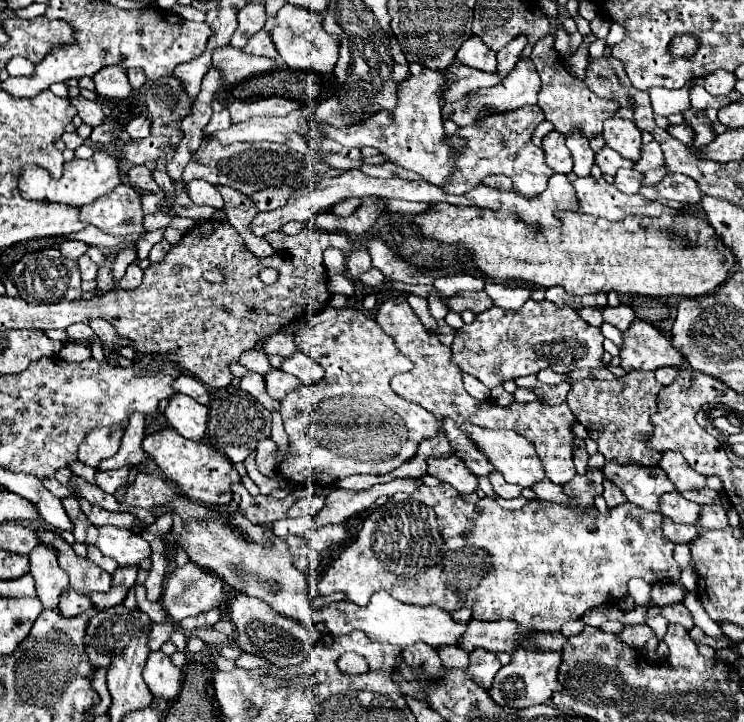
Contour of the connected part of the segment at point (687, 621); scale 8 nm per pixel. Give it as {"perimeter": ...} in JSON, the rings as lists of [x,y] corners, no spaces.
{"perimeter":[[[678,604],[678,606],[666,606],[666,608],[660,608],[658,614],[662,614],[668,622],[676,622],[680,626],[684,626],[686,630],[692,628],[692,616],[690,612],[686,610],[684,604]]]}

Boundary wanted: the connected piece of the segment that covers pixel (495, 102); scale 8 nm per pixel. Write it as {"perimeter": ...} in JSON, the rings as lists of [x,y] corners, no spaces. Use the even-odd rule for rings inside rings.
{"perimeter":[[[518,60],[516,68],[498,86],[494,86],[494,88],[478,88],[474,92],[468,92],[462,100],[446,102],[442,106],[442,116],[446,120],[452,120],[460,128],[464,128],[464,126],[480,126],[482,120],[486,120],[488,116],[506,114],[506,112],[512,112],[512,110],[516,110],[520,106],[536,104],[538,102],[538,92],[540,92],[540,78],[538,78],[538,72],[534,70],[532,60]]]}

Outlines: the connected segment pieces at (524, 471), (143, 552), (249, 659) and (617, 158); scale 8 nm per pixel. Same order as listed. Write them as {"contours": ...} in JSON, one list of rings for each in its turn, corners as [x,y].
{"contours":[[[[466,422],[462,430],[466,432],[468,440],[478,448],[478,452],[486,456],[490,466],[494,466],[494,470],[498,470],[504,476],[506,482],[520,484],[522,488],[530,488],[532,484],[544,478],[544,470],[542,470],[542,464],[538,462],[538,456],[534,454],[534,448],[520,434],[514,434],[512,430],[486,430],[470,422]]],[[[100,526],[98,532],[100,534],[98,534],[96,546],[104,556],[114,558],[120,566],[140,566],[140,562],[150,558],[152,554],[150,544],[142,536],[130,530]]],[[[244,652],[244,654],[236,660],[236,666],[246,668],[246,670],[254,670],[254,668],[262,668],[262,666],[272,666],[272,662],[268,662],[268,660],[262,658],[262,656],[256,656],[256,654],[248,654],[248,652]]],[[[604,146],[600,152],[596,152],[596,164],[600,166],[600,170],[604,174],[616,174],[618,168],[632,168],[630,160],[624,160],[618,152],[610,150],[608,146]]]]}

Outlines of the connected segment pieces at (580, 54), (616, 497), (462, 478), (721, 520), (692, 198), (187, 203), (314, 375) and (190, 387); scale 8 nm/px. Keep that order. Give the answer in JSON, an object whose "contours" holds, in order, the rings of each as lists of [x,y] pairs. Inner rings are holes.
{"contours":[[[[588,34],[583,37],[583,41],[579,49],[574,55],[569,58],[568,65],[570,67],[570,73],[581,80],[586,77],[586,68],[588,67],[588,49],[590,44],[593,43],[597,38],[592,34]]],[[[604,480],[604,494],[602,496],[604,496],[604,500],[606,500],[608,506],[618,506],[618,504],[626,502],[626,498],[622,496],[622,492],[610,480]]],[[[454,454],[430,456],[426,462],[430,476],[454,486],[460,494],[470,494],[476,490],[476,476],[470,474]]],[[[704,504],[700,506],[700,516],[696,522],[704,530],[714,530],[714,528],[728,528],[728,518],[726,510],[720,504]]],[[[668,172],[658,184],[654,184],[654,190],[658,192],[660,200],[680,202],[680,204],[696,204],[698,198],[704,196],[692,178],[672,172]]],[[[174,184],[174,186],[176,186],[176,200],[172,202],[172,209],[176,212],[176,216],[191,218],[194,221],[200,219],[209,220],[211,218],[212,214],[216,211],[215,208],[194,204],[184,194],[180,184]]],[[[296,352],[294,356],[286,358],[286,362],[282,364],[282,370],[288,374],[294,374],[300,378],[302,384],[314,384],[324,376],[324,370],[318,362],[314,362],[310,356]]],[[[180,374],[174,382],[172,382],[172,388],[174,392],[180,392],[180,394],[186,394],[190,398],[194,398],[196,402],[200,404],[208,404],[208,390],[202,382],[198,382],[194,376],[190,374]]]]}

